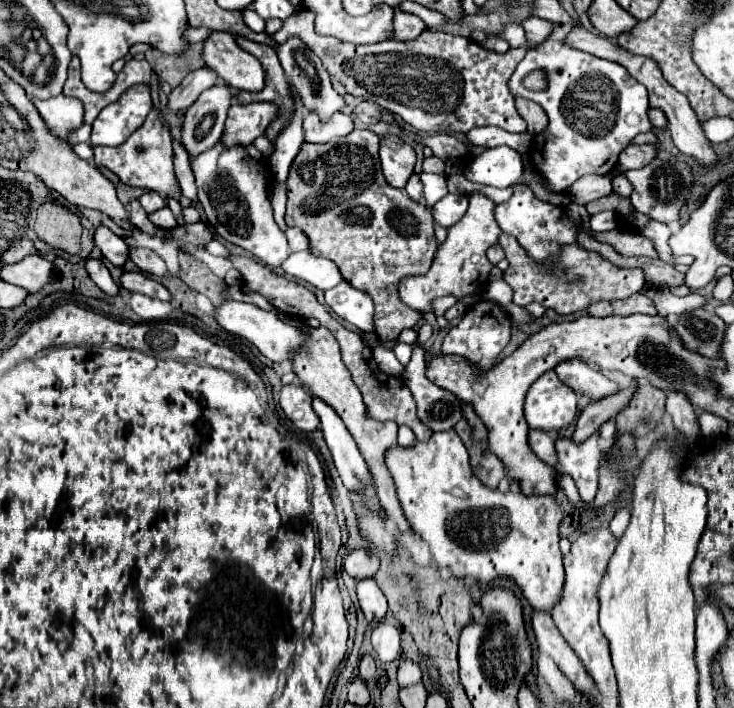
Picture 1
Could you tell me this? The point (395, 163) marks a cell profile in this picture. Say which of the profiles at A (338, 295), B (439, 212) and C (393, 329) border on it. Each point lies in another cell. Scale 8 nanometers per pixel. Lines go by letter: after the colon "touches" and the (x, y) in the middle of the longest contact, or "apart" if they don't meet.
A: apart
B: apart
C: touches (382, 171)

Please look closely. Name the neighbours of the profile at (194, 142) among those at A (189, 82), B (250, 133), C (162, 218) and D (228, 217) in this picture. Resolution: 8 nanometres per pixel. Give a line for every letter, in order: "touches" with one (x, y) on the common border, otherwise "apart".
A: touches (200, 94)
B: touches (223, 127)
C: apart
D: touches (208, 149)

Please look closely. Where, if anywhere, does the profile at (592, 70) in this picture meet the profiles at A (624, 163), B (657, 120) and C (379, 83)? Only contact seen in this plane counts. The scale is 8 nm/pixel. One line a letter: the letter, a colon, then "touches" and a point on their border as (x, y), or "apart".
A: touches (619, 154)
B: touches (648, 119)
C: touches (522, 59)

